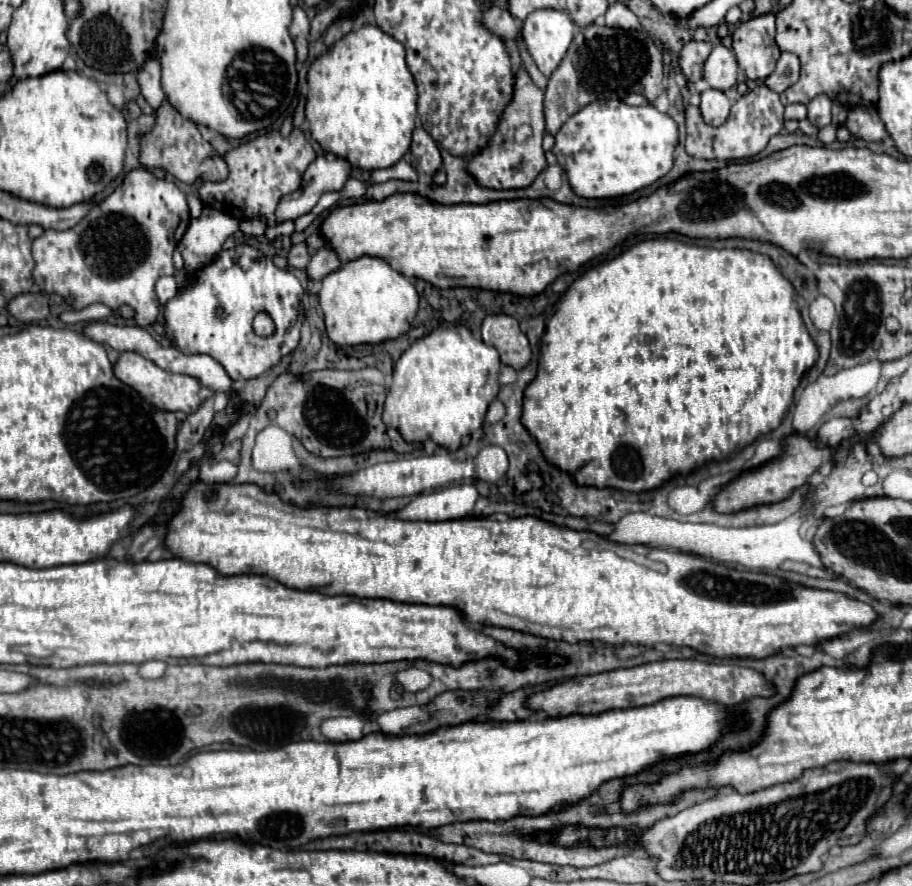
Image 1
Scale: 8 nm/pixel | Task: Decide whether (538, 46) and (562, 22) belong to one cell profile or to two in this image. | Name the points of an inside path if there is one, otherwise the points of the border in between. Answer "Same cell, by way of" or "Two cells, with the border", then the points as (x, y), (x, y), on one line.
Same cell, by way of (544, 47)

